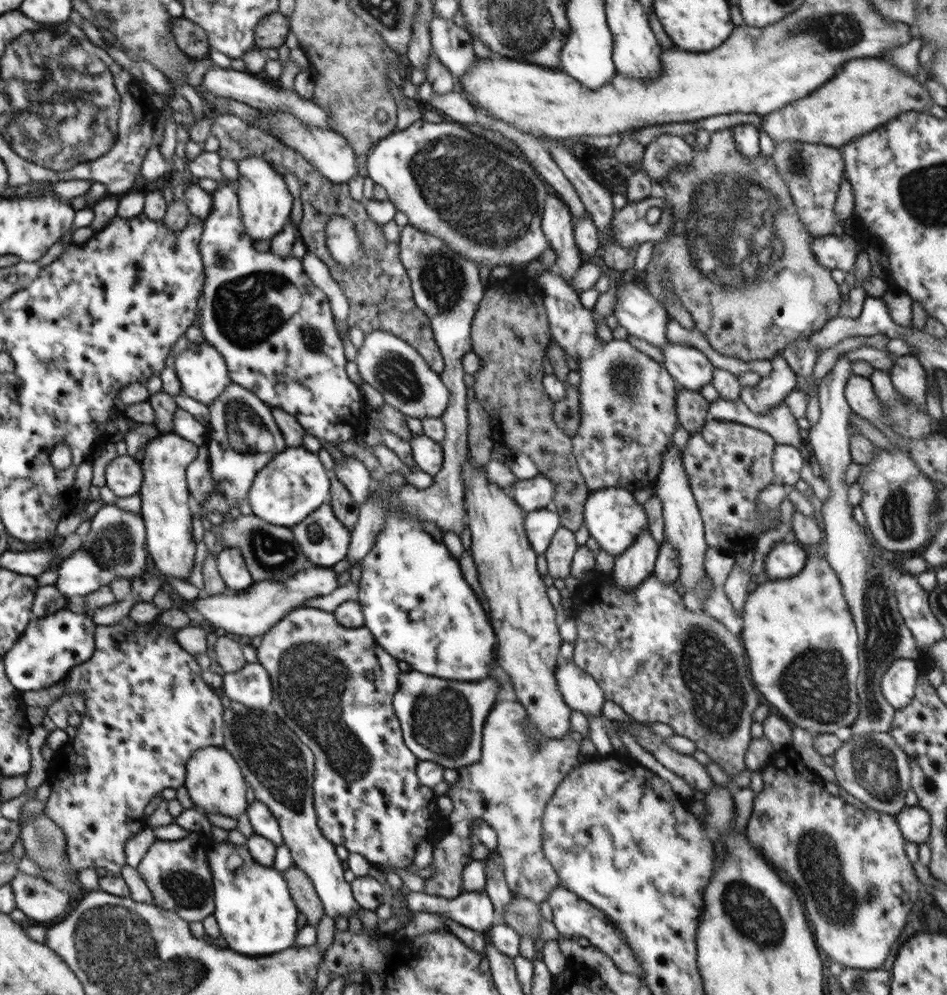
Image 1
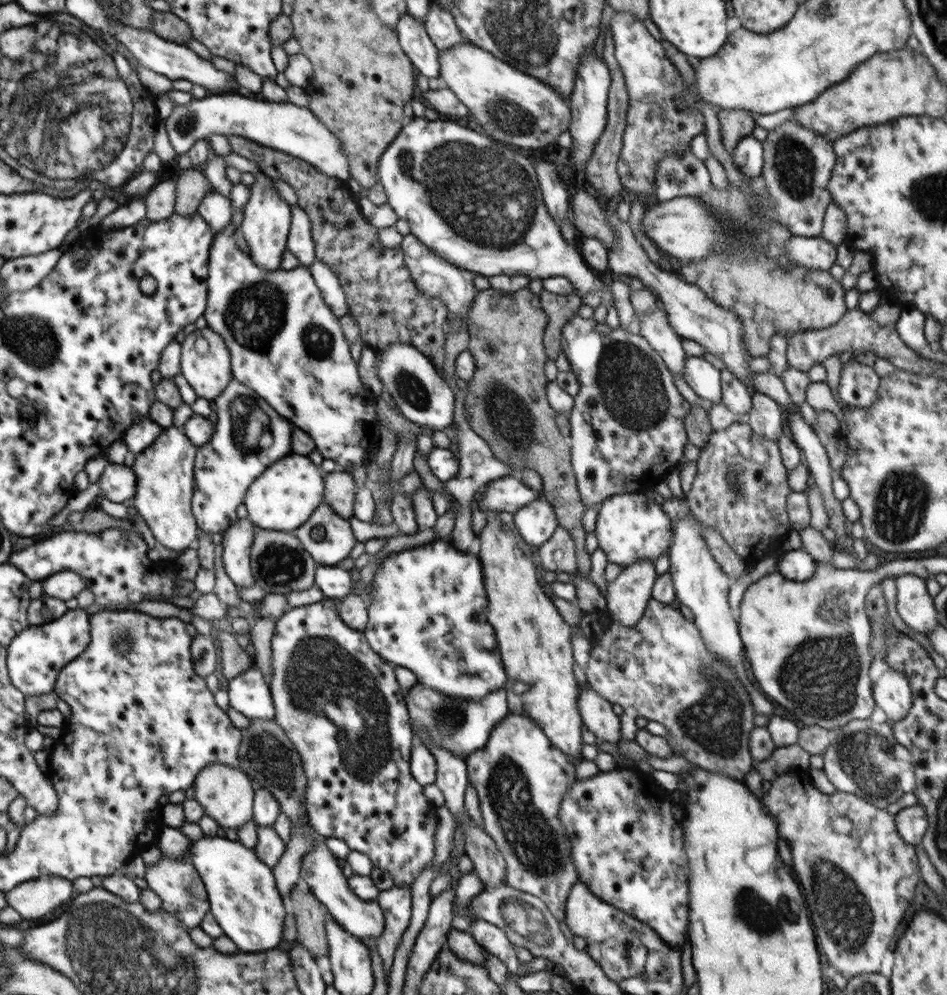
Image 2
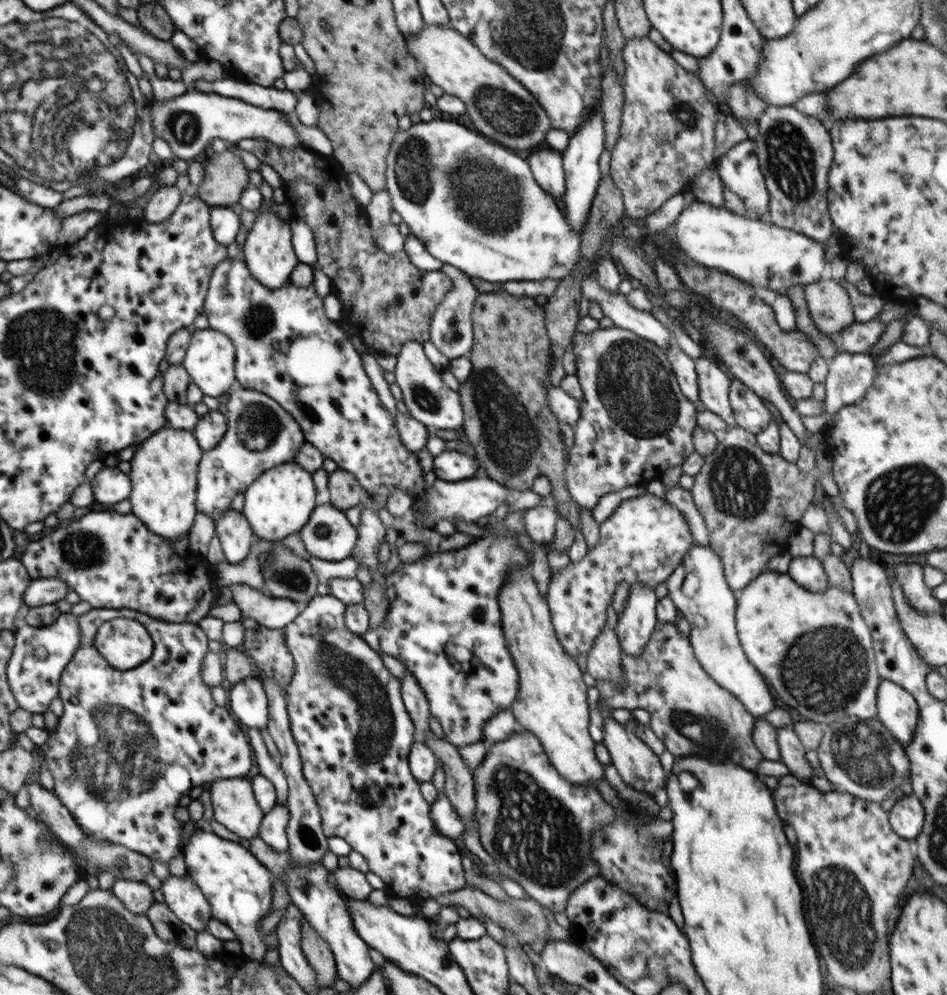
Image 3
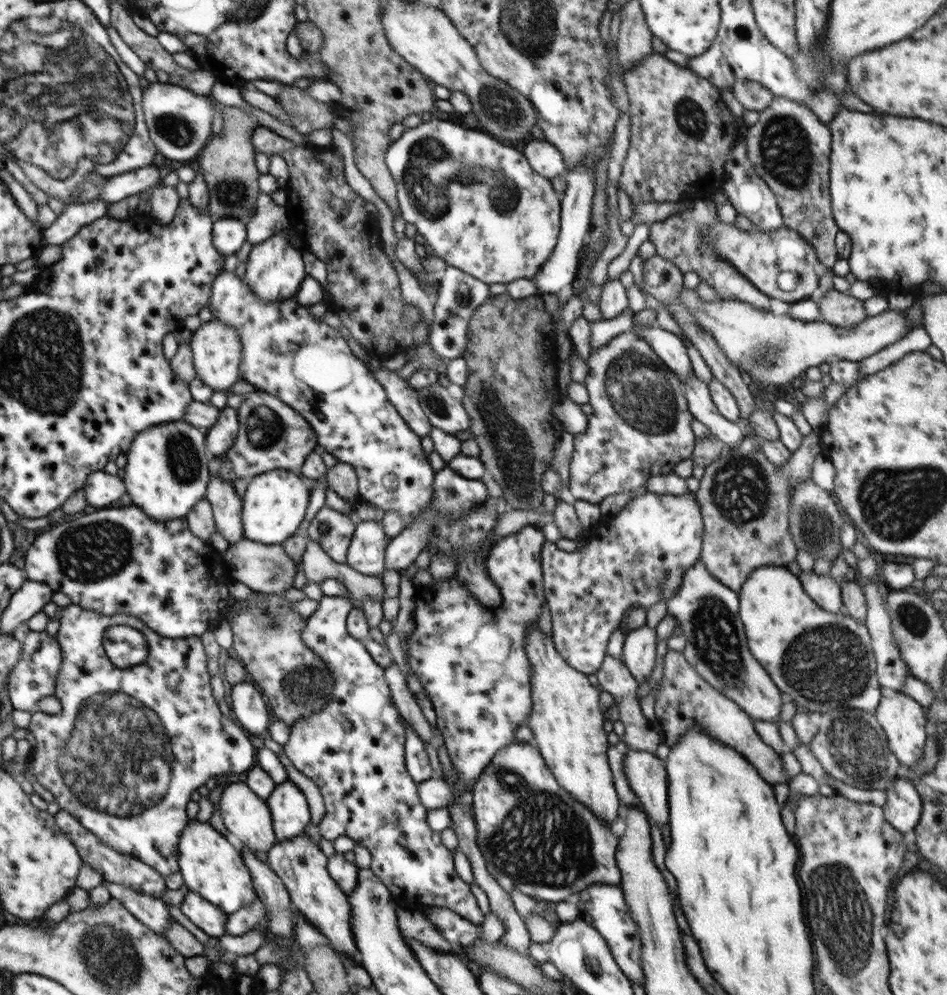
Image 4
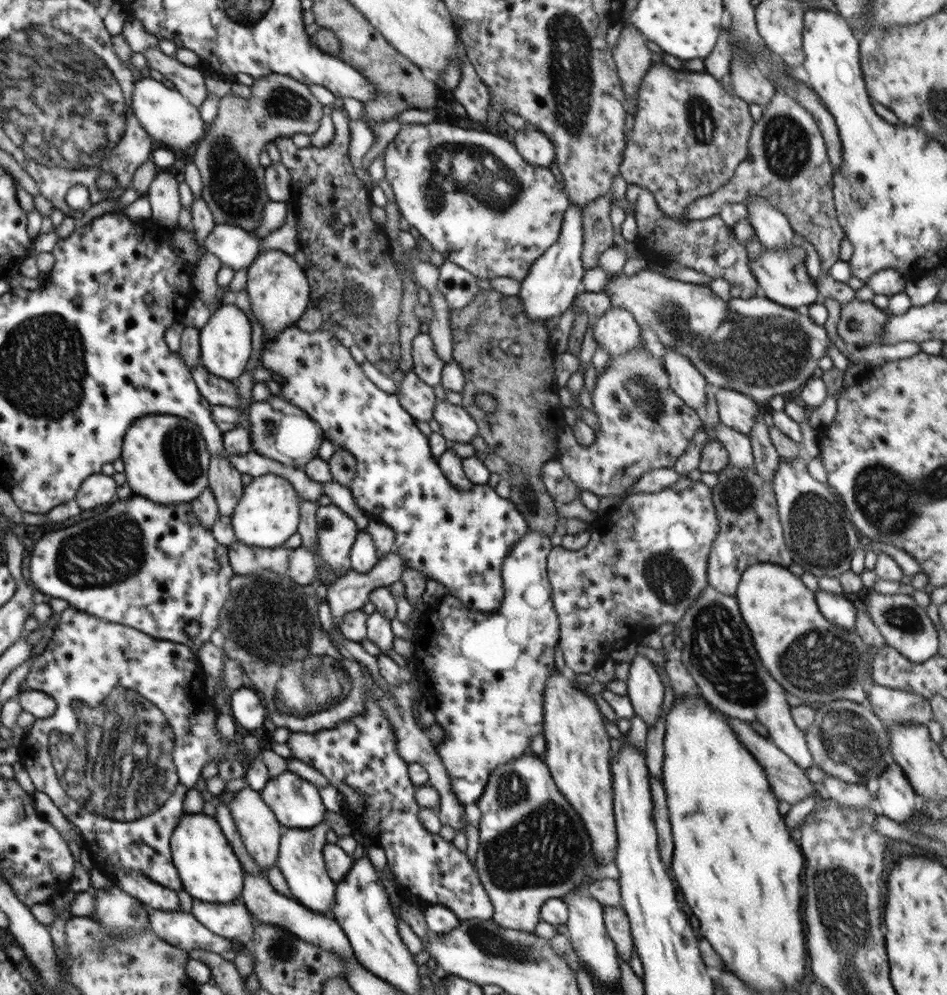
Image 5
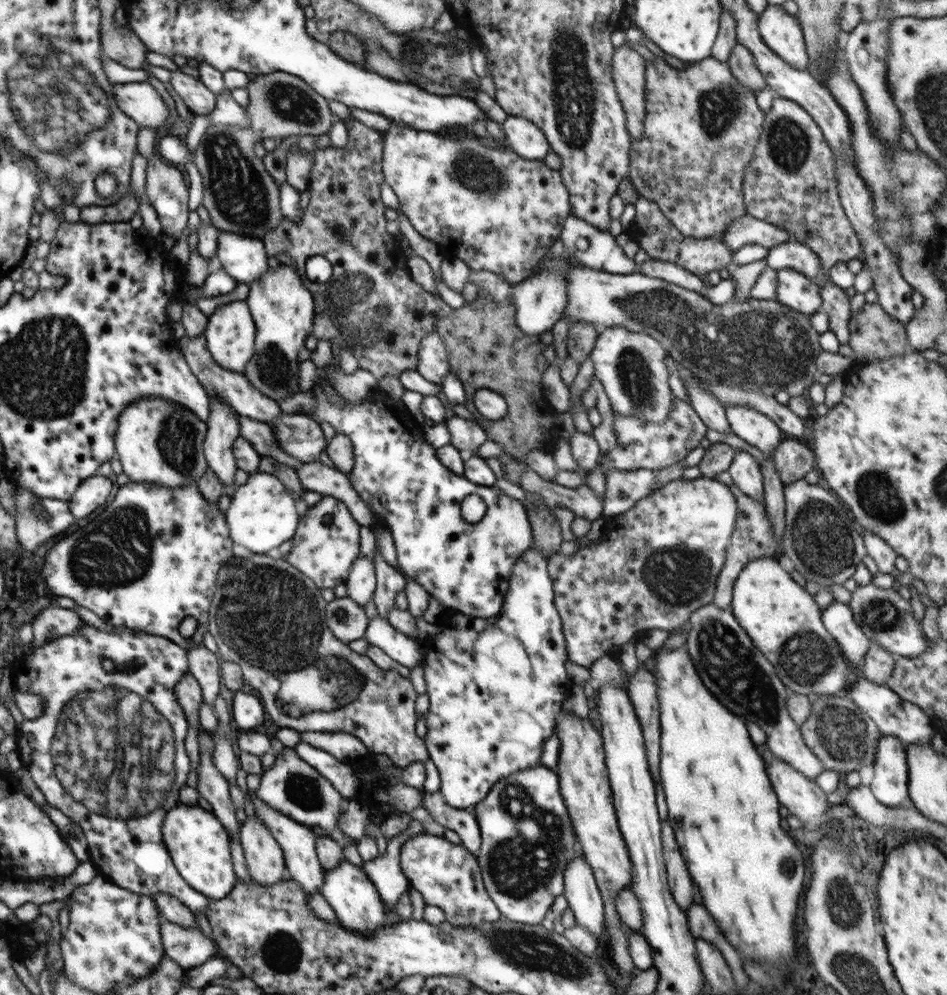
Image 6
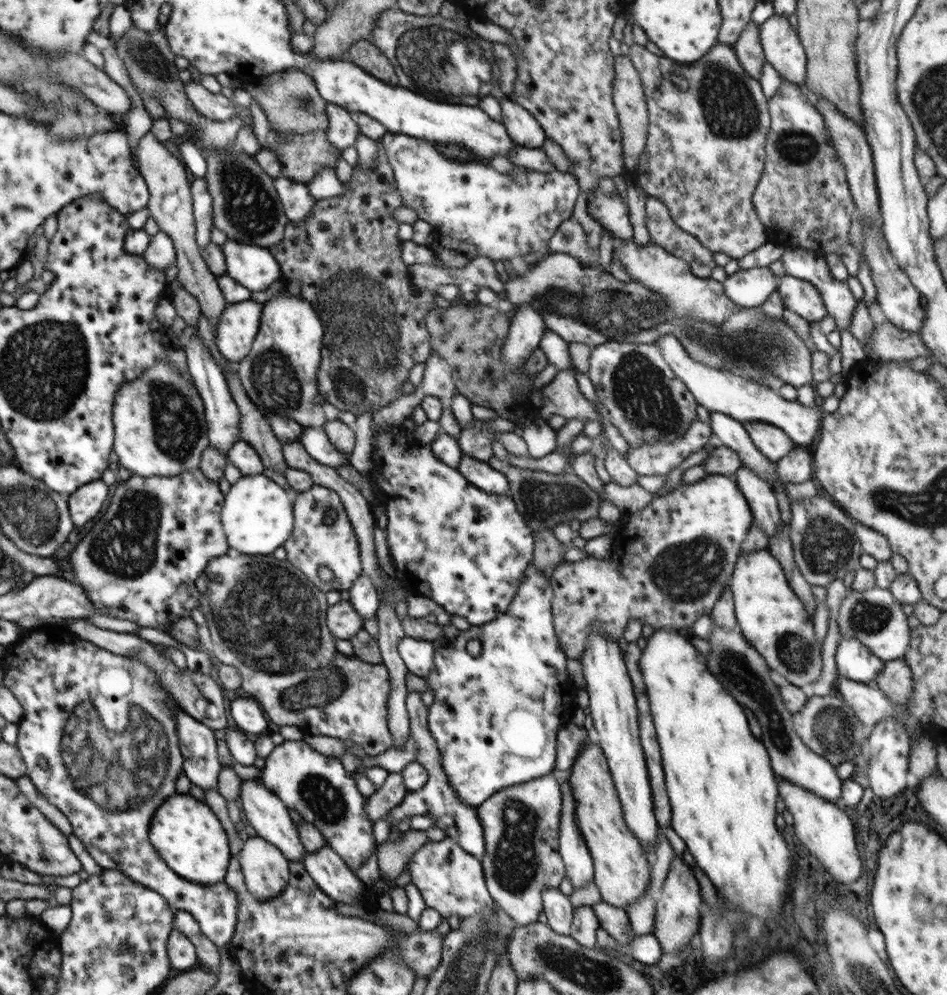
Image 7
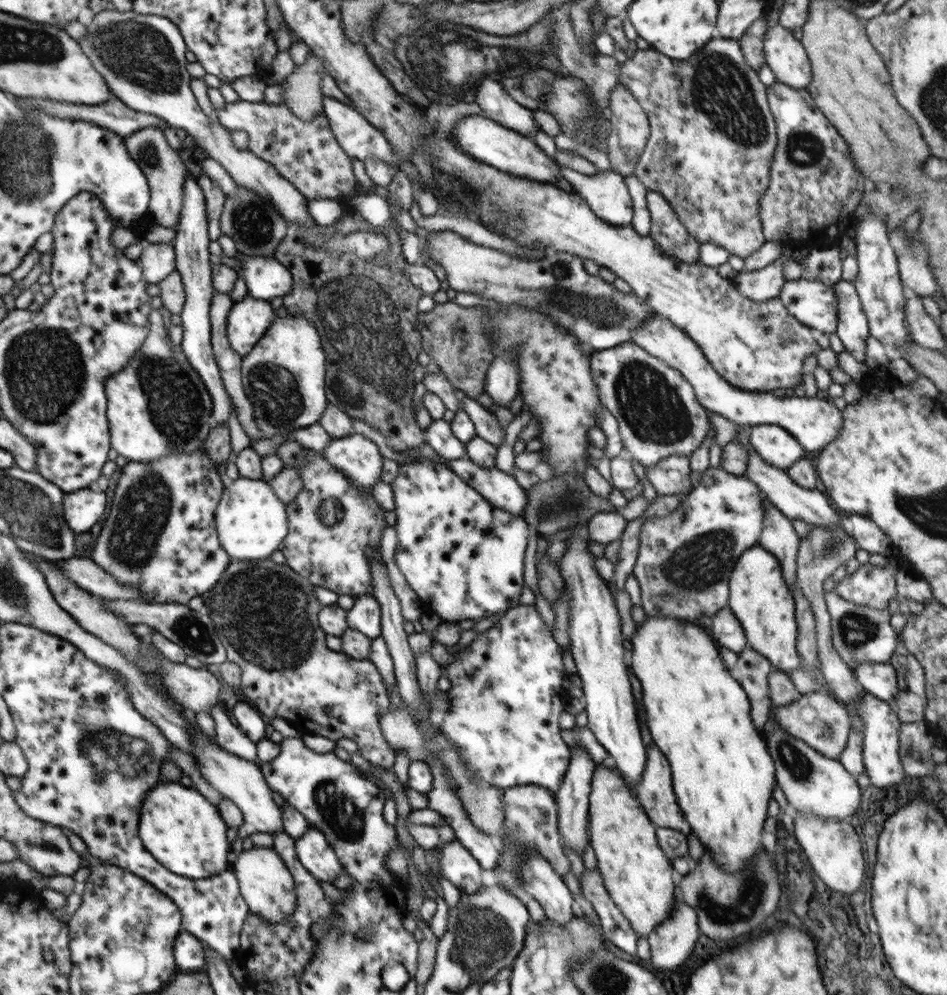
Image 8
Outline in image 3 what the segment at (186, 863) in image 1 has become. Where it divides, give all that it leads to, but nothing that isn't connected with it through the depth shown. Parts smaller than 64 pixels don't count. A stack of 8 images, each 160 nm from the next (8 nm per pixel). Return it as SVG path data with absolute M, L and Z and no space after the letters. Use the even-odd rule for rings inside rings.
M188 874L184 876L170 875L164 882L160 890L165 896L166 906L184 923L197 932L206 931L207 924L213 917L210 903L206 900L202 891Z

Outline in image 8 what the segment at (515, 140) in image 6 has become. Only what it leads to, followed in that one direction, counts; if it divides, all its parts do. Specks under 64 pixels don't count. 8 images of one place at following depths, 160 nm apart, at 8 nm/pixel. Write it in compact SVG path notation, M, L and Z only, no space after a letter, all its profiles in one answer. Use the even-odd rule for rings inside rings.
M493 75L482 80L476 90L475 102L484 110L485 117L531 139L541 131L532 111L518 104Z

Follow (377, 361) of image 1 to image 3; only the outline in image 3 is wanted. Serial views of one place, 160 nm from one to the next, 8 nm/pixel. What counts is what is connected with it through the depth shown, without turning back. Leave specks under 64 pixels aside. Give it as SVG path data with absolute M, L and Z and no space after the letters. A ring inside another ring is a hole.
M415 341L406 342L396 355L396 360L394 388L398 398L405 402L408 412L428 428L440 430L461 428L464 424L464 411L459 393L444 384L440 377L441 372L434 369L424 355L423 346Z

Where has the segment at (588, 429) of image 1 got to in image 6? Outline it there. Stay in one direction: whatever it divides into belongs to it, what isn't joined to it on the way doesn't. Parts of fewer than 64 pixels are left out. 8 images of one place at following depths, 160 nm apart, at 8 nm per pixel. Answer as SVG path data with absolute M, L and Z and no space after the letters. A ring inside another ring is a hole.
M678 398L673 404L673 409L669 412L666 422L662 424L640 420L638 416L622 416L615 410L613 410L613 419L615 420L616 442L607 454L601 454L596 468L591 473L577 465L574 457L571 456L570 448L567 448L567 444L564 442L564 438L555 446L556 450L553 452L553 459L557 467L560 470L577 472L583 477L593 475L602 482L610 473L611 468L615 468L618 472L638 472L640 469L659 471L666 466L672 466L675 462L684 461L690 451L700 446L707 430L707 426L696 414L692 405Z

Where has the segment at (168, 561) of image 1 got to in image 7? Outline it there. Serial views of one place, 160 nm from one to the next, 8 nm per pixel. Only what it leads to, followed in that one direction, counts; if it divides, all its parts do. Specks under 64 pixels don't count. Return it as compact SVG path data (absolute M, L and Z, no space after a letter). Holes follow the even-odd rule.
M156 361L136 380L116 391L113 404L113 450L119 456L117 466L124 466L133 475L145 477L174 476L180 472L198 469L203 450L209 446L205 406L197 388L185 379L170 363Z

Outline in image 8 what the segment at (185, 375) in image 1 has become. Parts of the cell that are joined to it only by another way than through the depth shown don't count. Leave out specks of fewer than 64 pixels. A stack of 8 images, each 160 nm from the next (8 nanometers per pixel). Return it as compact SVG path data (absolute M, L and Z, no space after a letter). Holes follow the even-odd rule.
M250 296L233 303L227 318L227 336L230 346L243 357L252 350L275 319L269 301Z

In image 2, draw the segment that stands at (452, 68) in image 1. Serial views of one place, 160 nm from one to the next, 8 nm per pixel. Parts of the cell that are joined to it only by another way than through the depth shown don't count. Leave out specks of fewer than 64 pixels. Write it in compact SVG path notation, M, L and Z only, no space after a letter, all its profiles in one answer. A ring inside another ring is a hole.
M438 3L429 8L423 25L439 52L446 52L460 43L468 43L456 26L452 13L440 8Z

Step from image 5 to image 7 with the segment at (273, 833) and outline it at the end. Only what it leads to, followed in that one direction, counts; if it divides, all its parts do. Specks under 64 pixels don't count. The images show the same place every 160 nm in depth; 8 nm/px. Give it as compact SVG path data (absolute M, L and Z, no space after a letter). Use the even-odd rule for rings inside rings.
M260 836L248 837L238 859L245 888L256 900L282 894L291 874L289 860L278 847Z

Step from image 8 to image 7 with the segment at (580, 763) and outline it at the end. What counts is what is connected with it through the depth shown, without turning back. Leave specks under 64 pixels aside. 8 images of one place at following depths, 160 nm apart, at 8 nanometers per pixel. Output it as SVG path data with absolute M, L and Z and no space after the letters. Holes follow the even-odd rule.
M567 781L562 782L562 808L558 852L565 864L565 878L577 889L593 880L593 860L580 827L574 822L575 798L573 788Z

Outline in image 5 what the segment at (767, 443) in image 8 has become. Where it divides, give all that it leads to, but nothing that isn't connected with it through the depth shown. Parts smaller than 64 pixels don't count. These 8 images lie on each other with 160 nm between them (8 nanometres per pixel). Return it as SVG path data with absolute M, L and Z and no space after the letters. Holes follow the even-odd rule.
M728 388L715 390L719 419L722 424L748 435L752 432L759 406L741 392Z

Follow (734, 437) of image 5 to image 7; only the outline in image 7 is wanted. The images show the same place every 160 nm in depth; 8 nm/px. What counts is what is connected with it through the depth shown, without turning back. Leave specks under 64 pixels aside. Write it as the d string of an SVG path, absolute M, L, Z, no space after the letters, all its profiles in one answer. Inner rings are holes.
M742 463L735 473L736 482L743 490L744 496L750 505L756 524L764 530L764 535L772 539L779 530L780 509L771 485L762 480L753 470Z

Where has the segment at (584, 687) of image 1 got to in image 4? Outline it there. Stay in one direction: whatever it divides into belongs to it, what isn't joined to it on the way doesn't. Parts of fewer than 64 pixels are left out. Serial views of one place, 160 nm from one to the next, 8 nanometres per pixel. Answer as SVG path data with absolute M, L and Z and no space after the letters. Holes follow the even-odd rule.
M627 748L624 770L643 810L661 828L668 824L666 760L652 752Z

